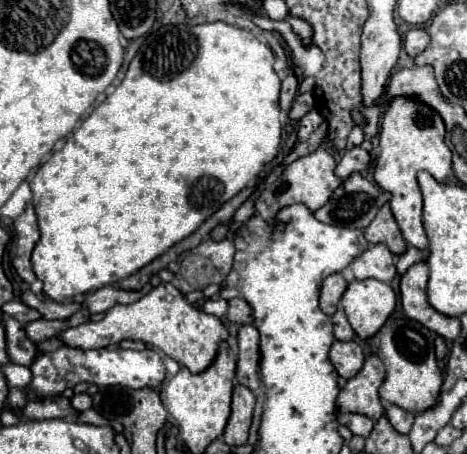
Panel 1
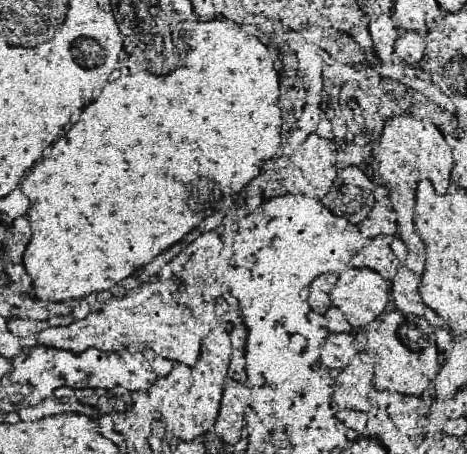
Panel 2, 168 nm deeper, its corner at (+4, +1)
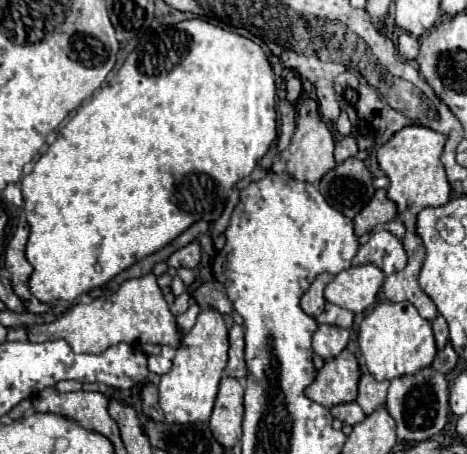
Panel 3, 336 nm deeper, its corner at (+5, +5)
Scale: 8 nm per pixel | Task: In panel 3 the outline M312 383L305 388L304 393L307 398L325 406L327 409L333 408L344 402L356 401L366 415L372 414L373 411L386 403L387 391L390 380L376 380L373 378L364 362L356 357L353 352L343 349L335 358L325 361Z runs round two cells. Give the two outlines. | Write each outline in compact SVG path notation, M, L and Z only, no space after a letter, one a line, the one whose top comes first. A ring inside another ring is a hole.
M343 349L335 358L325 361L312 383L305 388L307 398L333 408L344 402L356 401L361 360L353 352Z
M364 362L359 363L359 368L360 377L356 402L365 411L365 414L369 415L386 403L390 380L380 381L373 378Z

